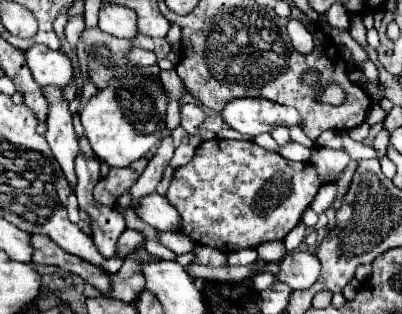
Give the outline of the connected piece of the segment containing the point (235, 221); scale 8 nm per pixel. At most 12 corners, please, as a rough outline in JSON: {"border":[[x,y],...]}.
{"border":[[253,141],[175,169],[181,231],[223,253],[283,239],[325,179]]}

